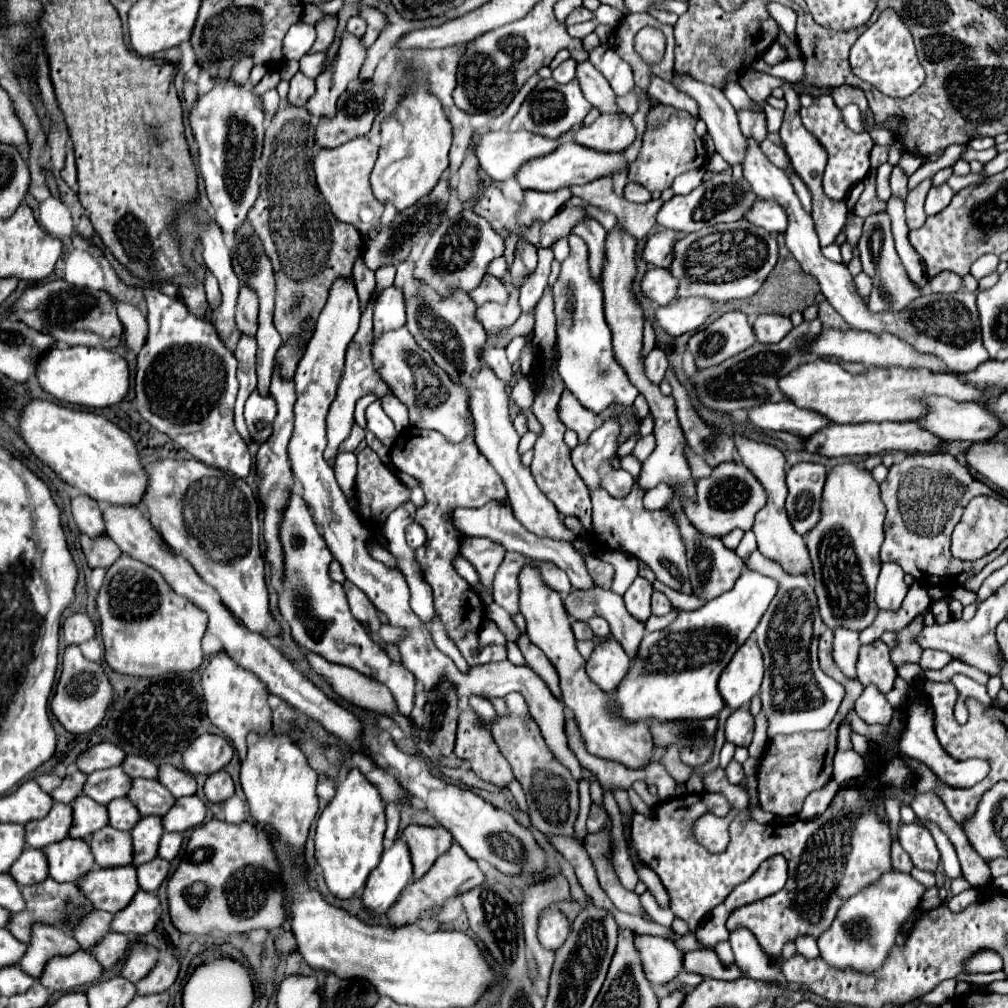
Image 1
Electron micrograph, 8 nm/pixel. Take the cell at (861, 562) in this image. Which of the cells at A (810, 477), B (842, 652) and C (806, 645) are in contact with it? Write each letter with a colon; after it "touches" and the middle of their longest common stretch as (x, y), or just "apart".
A: touches (820, 505)
B: touches (846, 627)
C: touches (817, 604)

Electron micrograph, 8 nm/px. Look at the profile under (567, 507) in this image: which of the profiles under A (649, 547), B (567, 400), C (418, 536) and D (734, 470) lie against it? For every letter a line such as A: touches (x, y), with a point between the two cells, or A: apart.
A: touches (591, 512)
B: touches (557, 410)
C: apart
D: apart

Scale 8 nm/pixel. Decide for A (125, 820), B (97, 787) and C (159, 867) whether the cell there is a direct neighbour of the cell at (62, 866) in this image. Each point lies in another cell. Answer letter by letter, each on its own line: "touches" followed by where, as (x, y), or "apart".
A: apart
B: apart
C: apart

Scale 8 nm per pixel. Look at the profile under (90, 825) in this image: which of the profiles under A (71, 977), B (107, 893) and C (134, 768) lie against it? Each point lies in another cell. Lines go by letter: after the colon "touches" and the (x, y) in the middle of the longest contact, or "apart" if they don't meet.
A: apart
B: apart
C: apart

